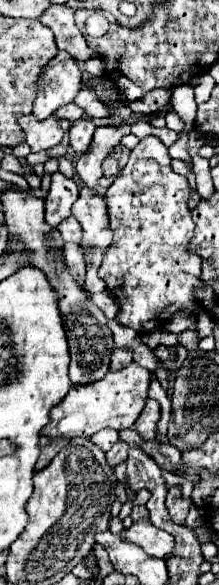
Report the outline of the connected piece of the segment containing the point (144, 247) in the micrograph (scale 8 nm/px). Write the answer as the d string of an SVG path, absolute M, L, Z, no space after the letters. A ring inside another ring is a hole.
M149 136L143 139L143 141L139 141L139 145L131 150L129 161L127 161L125 169L119 173L119 177L113 181L113 185L109 185L107 191L105 191L105 203L107 203L107 211L109 211L111 229L113 229L113 243L111 243L111 247L107 249L105 257L103 257L103 263L101 263L101 267L99 267L99 277L105 279L107 289L113 293L113 297L117 297L115 301L117 301L117 305L119 305L119 309L121 309L119 323L123 323L123 325L127 325L127 327L131 327L131 329L137 329L137 333L149 333L147 329L163 329L165 323L167 323L167 319L171 319L171 317L173 317L175 313L179 313L179 311L195 311L195 313L197 313L197 311L201 309L201 307L199 307L199 301L195 299L195 289L197 289L199 285L203 285L203 281L201 281L201 259L199 259L199 255L193 255L191 251L187 251L187 245L189 245L189 241L191 241L191 237L193 237L193 227L195 227L193 221L191 221L189 207L187 207L189 193L191 193L191 187L189 187L189 183L187 183L187 177L173 173L169 151L167 151L167 147L159 141L159 138L155 136ZM133 165L135 165L133 177L135 177L135 181L141 183L145 189L143 189L141 185L135 185L135 181L131 181L131 169L133 169Z

